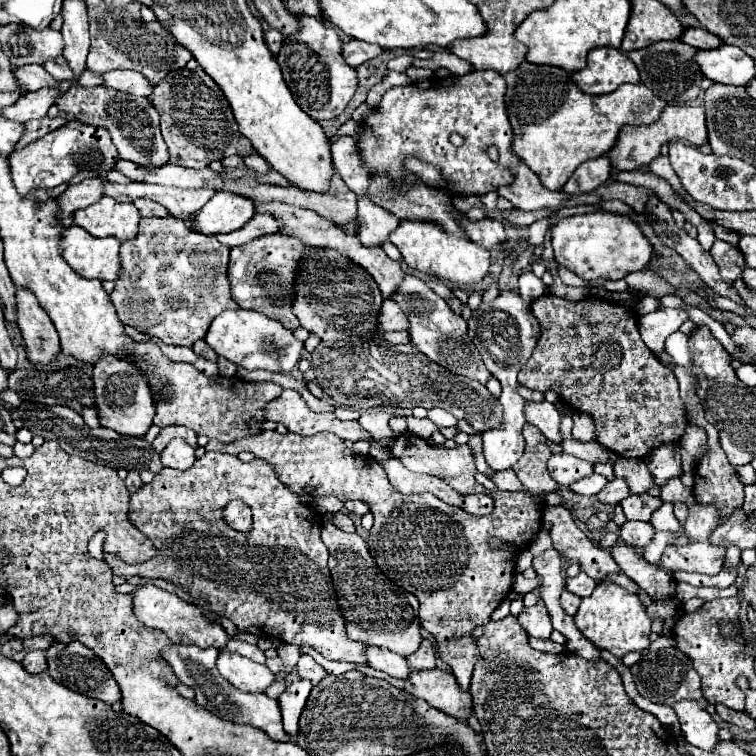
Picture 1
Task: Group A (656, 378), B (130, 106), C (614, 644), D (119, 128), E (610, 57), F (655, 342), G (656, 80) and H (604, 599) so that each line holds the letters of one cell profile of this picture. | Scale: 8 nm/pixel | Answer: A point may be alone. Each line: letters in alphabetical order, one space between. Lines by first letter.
A
B D
C H
E
F
G

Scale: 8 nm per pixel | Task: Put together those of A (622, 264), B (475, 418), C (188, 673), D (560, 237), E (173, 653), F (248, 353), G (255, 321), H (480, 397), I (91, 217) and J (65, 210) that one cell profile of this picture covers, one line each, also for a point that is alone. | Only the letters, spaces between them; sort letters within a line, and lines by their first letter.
A D
B H
C E
F G
I
J

